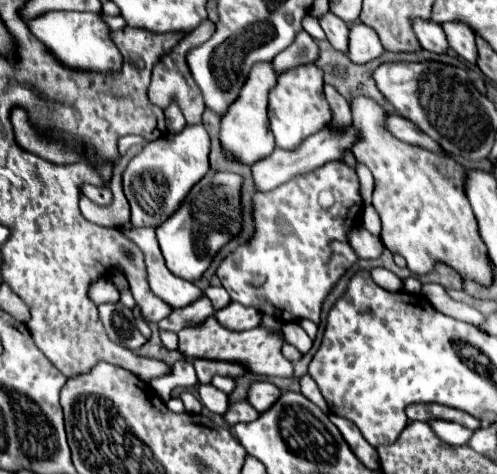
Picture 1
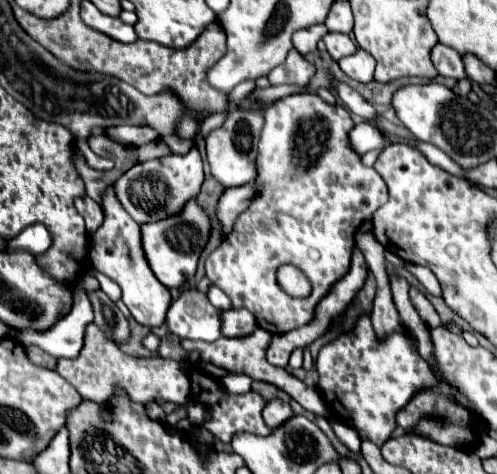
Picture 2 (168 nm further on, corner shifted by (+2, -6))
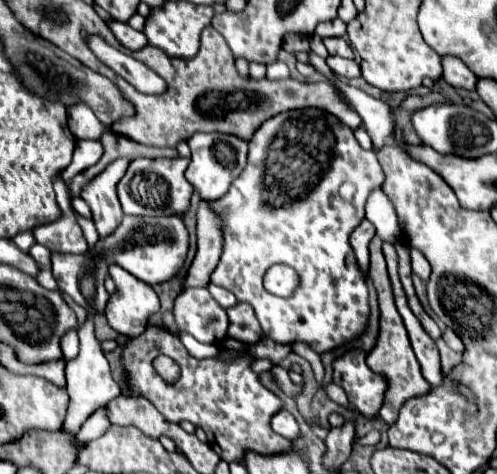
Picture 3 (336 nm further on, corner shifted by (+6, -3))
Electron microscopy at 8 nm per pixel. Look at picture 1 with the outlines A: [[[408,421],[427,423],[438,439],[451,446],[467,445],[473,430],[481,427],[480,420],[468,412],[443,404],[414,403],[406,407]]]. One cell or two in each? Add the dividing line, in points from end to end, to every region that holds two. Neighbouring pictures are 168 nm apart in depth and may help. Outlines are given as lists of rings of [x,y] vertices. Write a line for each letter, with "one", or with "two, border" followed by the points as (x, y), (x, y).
A: two, border (427, 422), (431, 418), (446, 419), (464, 425), (472, 431)

